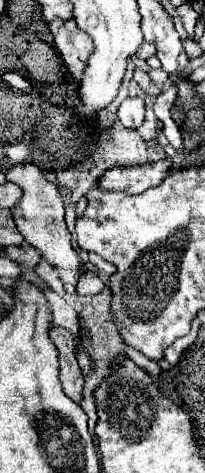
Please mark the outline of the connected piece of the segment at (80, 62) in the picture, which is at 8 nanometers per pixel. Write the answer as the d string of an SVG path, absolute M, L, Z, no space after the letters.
M55 19L49 23L49 29L51 29L55 47L63 59L69 75L75 81L79 81L83 75L87 57L91 55L91 49L93 49L91 39L87 37L87 33L83 33L75 25L75 19L69 19L69 21Z

